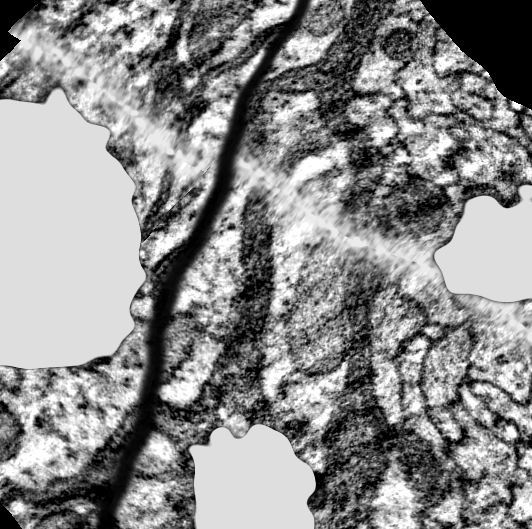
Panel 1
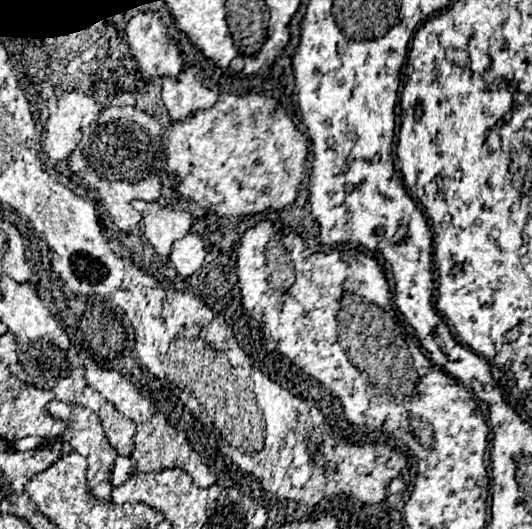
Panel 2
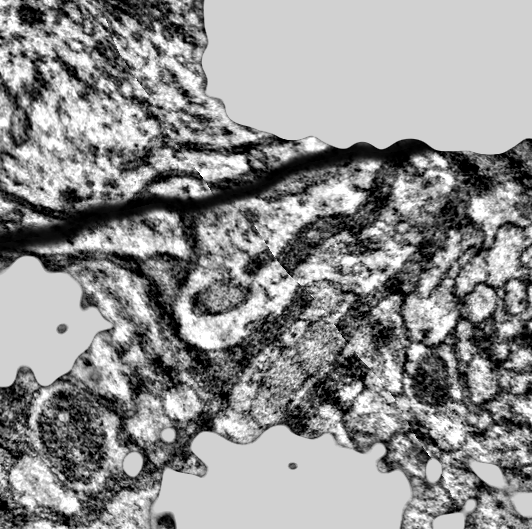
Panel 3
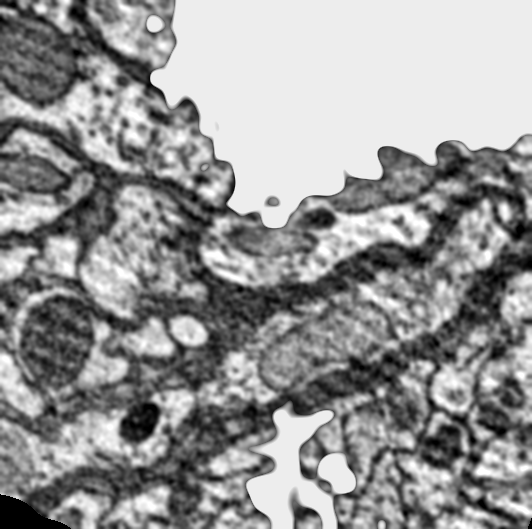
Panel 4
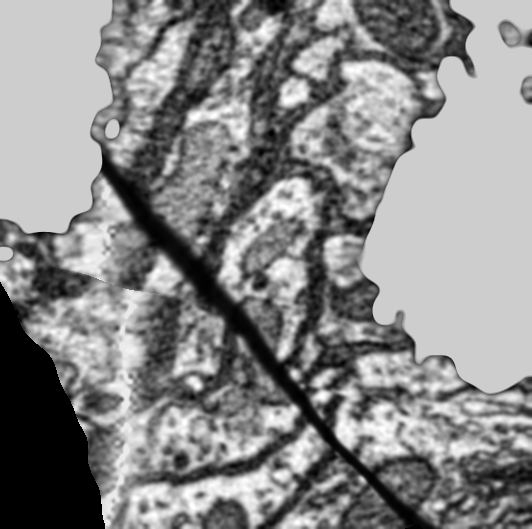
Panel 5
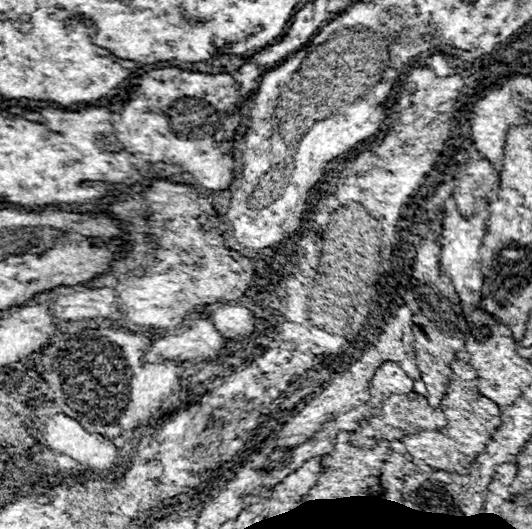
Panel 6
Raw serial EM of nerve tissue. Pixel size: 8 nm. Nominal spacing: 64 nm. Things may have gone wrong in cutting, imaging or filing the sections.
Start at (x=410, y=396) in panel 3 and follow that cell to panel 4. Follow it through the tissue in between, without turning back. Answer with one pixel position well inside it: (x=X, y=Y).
(x=433, y=478)

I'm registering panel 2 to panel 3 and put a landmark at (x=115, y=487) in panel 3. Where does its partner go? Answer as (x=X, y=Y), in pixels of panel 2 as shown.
(x=87, y=201)

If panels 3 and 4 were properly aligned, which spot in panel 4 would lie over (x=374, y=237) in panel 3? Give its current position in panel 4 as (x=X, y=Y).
(x=422, y=276)

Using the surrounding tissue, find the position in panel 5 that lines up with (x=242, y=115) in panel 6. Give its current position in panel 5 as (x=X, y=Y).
(x=304, y=311)

